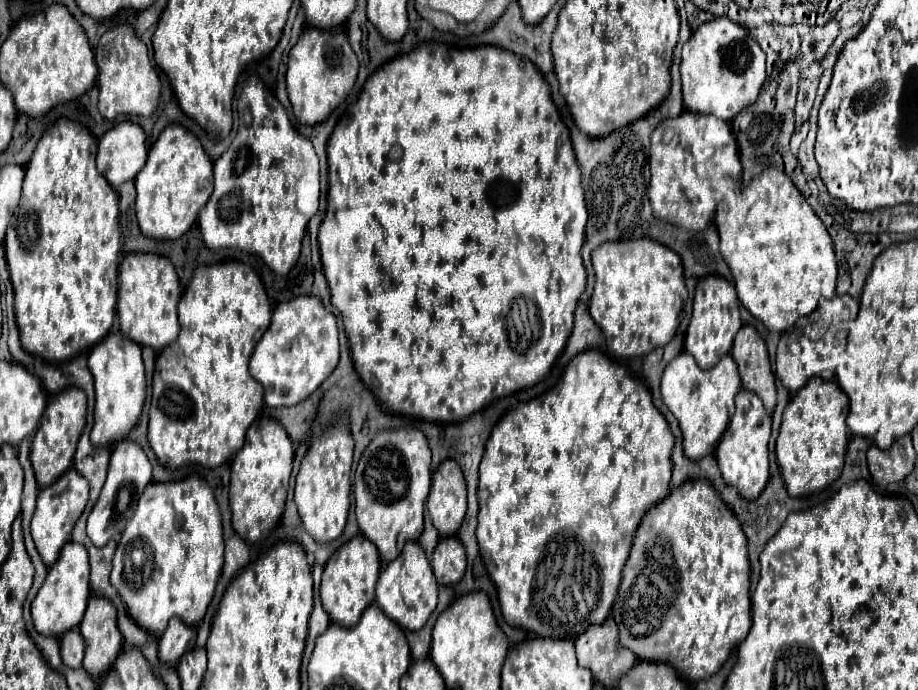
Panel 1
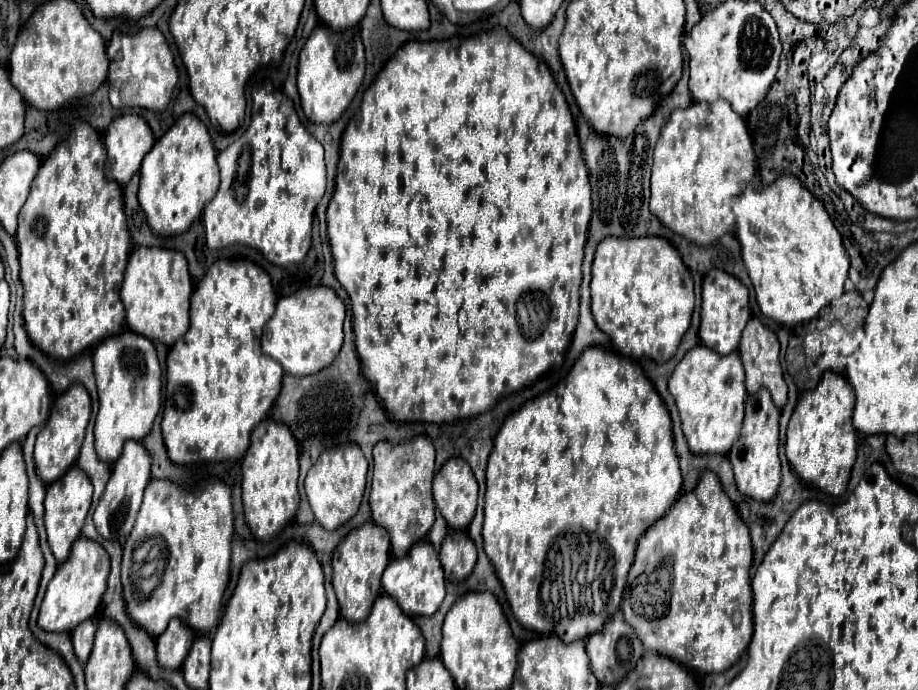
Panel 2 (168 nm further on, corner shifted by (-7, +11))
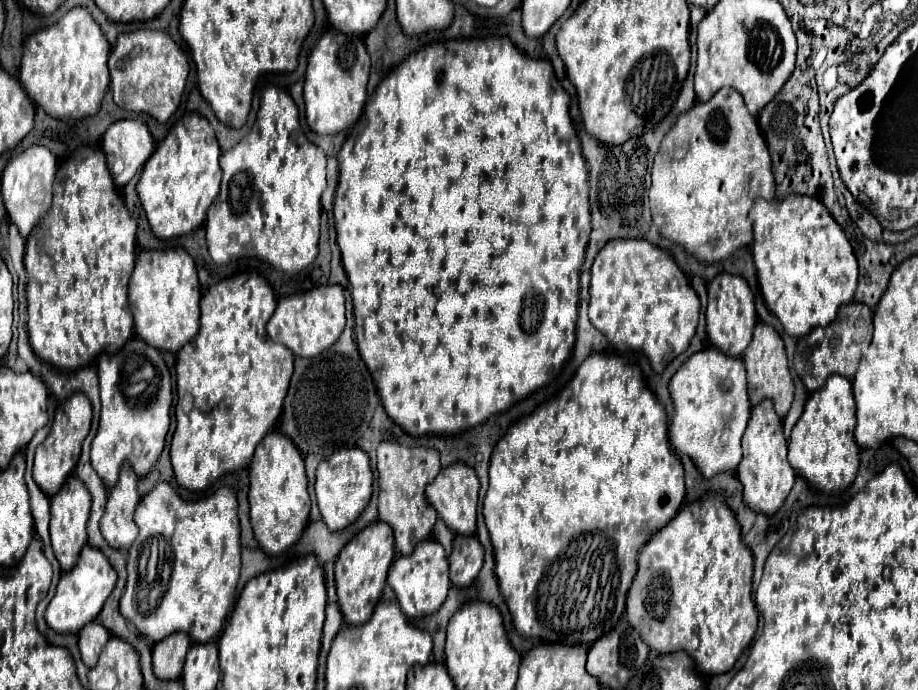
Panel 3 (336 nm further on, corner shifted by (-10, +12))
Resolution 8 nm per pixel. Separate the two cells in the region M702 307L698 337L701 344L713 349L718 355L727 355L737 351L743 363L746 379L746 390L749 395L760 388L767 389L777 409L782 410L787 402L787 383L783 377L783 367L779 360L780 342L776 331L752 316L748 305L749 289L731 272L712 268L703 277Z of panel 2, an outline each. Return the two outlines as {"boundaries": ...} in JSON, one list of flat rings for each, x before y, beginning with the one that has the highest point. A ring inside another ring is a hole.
{"boundaries":[[[712,268,703,277,702,307,700,309,700,325,698,337,701,344,708,349,713,349,718,355,727,355,738,350,743,329,751,319,750,306,748,305,749,289,739,281,731,272]],[[751,316,748,320,746,328,743,329,740,344,737,353,743,363,746,379,746,390,749,395,758,392,760,388,767,389,772,397,772,402,777,409,782,410,787,402,787,383,783,377,783,367,779,360,780,342,776,335,776,331,772,331,758,320,755,316]]]}

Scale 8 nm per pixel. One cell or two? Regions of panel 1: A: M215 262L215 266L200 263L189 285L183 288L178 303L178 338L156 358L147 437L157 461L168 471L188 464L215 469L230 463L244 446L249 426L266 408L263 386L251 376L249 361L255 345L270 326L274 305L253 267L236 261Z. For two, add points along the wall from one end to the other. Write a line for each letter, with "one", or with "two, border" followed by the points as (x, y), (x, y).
A: one

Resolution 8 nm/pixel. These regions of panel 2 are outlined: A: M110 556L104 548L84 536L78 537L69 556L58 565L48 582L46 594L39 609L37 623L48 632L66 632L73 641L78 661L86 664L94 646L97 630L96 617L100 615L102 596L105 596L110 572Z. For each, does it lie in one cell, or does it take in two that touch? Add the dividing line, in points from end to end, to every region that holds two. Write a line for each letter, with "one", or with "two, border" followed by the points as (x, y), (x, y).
A: two, border (95, 619), (89, 618), (82, 621), (68, 633)

